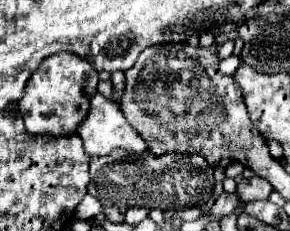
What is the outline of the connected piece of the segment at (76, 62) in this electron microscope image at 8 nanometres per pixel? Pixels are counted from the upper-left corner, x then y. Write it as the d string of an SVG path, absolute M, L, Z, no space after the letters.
M72 53L52 55L44 59L44 63L40 63L32 79L28 81L28 91L24 91L24 99L18 105L26 129L30 133L52 133L56 137L74 135L88 115L90 99L96 93L96 85L98 71L92 69L86 59L80 59Z

